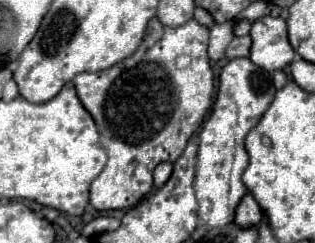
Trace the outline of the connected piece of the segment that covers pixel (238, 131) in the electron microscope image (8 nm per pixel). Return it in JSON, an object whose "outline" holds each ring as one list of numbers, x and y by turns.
{"outline":[[249,58,229,60,219,74,219,90,211,116,198,130,199,145,197,152,197,172,195,172,195,196,199,200,199,222,205,226,225,226,233,220,235,208,245,196,247,188,241,180,243,170,249,164,245,152,245,136,255,126,259,116,271,104,275,96,273,78,267,70,255,66]]}

